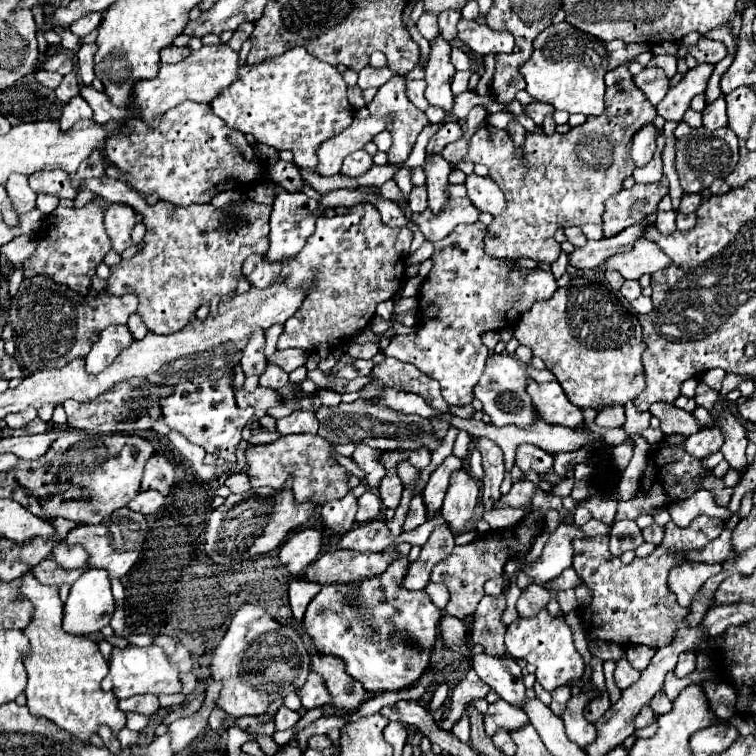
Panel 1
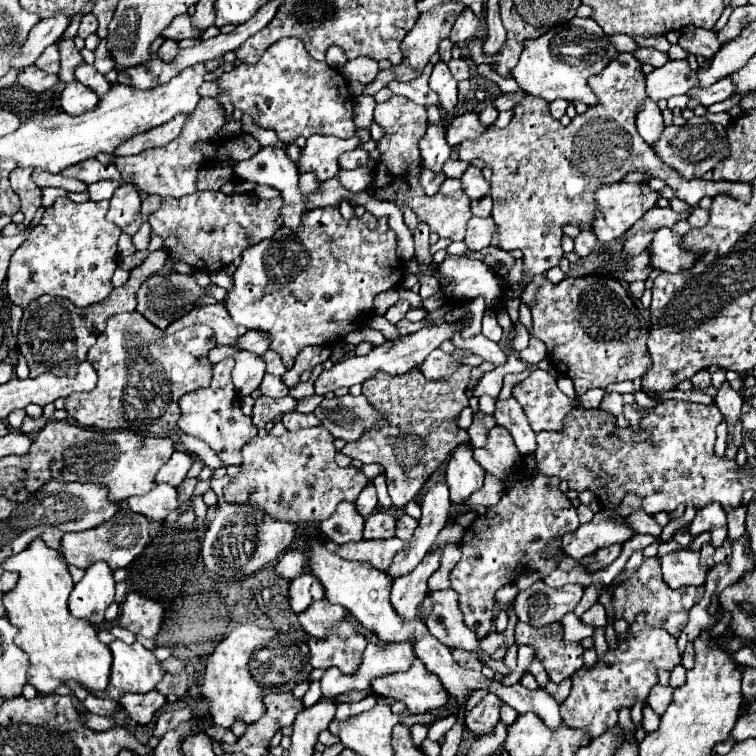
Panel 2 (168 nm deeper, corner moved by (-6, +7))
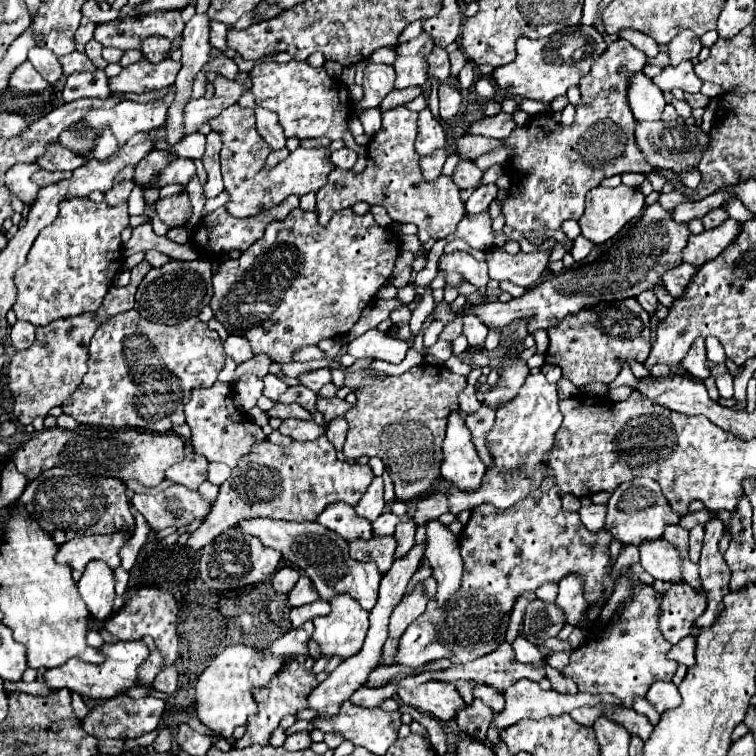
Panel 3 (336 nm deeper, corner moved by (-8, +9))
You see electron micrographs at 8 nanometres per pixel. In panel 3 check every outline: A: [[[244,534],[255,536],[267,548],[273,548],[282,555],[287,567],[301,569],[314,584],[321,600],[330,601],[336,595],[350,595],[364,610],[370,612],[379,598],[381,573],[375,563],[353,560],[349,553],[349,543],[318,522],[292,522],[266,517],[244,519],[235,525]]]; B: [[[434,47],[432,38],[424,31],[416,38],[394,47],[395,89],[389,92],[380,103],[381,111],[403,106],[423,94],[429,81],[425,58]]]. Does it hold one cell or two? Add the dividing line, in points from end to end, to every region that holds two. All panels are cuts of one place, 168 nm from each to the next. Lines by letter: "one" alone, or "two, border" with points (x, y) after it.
A: one
B: two, border (425, 86), (410, 85), (402, 89), (395, 89)

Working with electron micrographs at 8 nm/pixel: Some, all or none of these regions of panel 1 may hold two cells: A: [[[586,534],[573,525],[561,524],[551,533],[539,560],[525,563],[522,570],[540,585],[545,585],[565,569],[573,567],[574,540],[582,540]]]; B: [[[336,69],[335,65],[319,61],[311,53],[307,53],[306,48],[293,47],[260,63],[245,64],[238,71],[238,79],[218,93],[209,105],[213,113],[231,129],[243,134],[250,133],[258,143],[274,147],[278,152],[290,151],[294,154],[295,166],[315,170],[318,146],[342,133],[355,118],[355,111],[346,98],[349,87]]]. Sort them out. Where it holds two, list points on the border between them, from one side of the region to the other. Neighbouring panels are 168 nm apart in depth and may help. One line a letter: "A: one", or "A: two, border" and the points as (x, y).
A: one
B: one

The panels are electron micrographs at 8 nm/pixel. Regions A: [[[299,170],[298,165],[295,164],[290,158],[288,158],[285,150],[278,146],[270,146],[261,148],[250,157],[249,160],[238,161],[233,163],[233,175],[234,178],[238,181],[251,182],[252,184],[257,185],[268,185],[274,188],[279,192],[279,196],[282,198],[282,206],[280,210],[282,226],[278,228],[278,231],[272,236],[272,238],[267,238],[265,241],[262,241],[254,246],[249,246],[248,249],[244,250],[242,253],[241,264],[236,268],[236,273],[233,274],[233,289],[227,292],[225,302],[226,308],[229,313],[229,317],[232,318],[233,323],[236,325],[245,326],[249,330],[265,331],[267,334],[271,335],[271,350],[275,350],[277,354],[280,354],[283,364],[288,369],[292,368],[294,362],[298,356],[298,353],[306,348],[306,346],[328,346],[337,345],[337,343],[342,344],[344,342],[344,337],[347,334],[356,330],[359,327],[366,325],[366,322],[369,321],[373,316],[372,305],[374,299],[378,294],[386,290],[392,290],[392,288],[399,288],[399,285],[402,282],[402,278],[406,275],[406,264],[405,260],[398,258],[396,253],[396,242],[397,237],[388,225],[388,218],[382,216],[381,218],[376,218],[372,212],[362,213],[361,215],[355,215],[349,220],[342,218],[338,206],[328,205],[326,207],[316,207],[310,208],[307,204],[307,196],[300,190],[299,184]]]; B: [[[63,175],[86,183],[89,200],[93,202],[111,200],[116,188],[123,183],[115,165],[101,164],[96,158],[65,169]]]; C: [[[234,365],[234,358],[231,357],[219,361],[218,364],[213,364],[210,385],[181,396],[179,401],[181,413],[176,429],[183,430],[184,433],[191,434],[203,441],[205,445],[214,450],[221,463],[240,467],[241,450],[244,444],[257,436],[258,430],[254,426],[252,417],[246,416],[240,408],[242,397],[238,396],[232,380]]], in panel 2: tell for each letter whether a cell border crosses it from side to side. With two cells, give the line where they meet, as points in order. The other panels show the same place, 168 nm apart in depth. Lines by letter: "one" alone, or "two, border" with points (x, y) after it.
A: two, border (309, 207), (303, 214), (301, 225), (297, 229), (291, 229), (286, 225), (282, 225)
B: two, border (119, 184), (110, 179), (103, 179), (88, 185)
C: one

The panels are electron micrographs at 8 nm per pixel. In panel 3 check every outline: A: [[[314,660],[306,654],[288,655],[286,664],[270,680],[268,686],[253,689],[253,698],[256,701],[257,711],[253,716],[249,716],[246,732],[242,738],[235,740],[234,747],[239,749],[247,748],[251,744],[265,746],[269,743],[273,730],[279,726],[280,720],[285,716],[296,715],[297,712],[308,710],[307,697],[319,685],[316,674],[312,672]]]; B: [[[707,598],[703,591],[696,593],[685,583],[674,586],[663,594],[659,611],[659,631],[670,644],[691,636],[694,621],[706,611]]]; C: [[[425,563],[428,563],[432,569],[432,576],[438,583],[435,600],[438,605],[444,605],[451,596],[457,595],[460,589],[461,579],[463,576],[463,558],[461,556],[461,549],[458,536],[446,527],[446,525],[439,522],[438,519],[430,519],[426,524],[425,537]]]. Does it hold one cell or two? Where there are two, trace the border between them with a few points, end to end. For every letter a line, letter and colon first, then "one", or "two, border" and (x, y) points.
A: one
B: one
C: one

